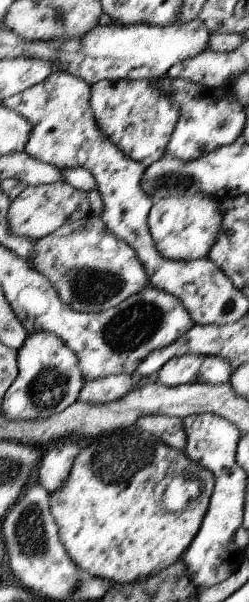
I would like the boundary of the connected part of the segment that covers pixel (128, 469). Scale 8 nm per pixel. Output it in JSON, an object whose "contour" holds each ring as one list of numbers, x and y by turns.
{"contour":[[136,426,112,430,99,436,96,441,80,449,63,486,49,495,49,509,59,528,59,539,67,555,84,575,108,579,111,583,137,583,177,563,188,550,206,516,215,485,214,477,209,470,191,461,184,451,178,451,178,473,188,469,209,487,202,491,196,509,176,513,176,517,164,517,168,511,162,507,160,497,164,485,170,483,170,477,176,473,176,450,157,439,156,435]]}

